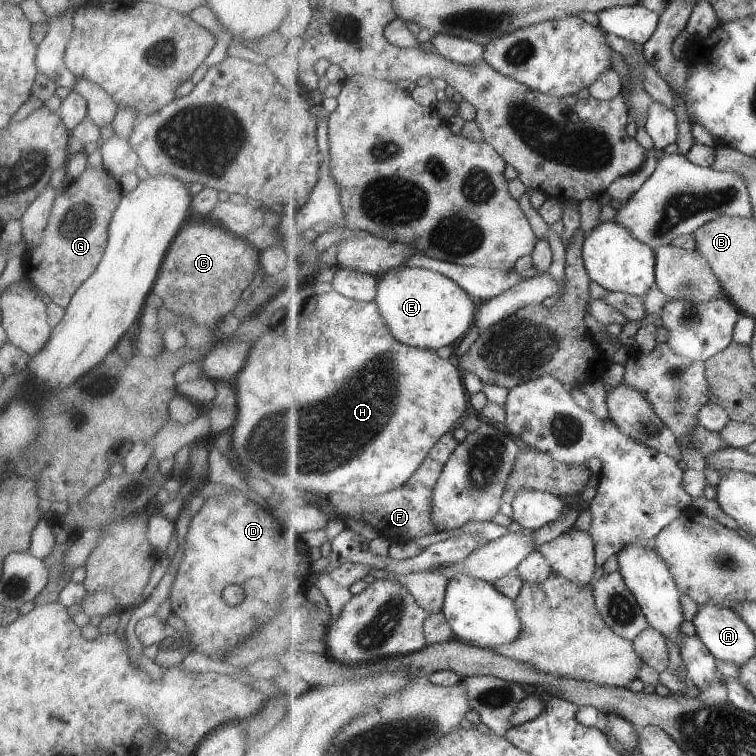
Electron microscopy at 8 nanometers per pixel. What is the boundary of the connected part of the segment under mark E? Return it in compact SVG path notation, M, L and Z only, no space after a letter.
M405 265L393 268L379 278L377 297L374 299L391 335L396 340L411 347L434 349L435 351L443 346L451 346L451 343L457 344L466 339L476 318L475 302L473 301L474 298L469 295L469 292L466 292L455 280L451 280L446 275L424 267L406 267Z

